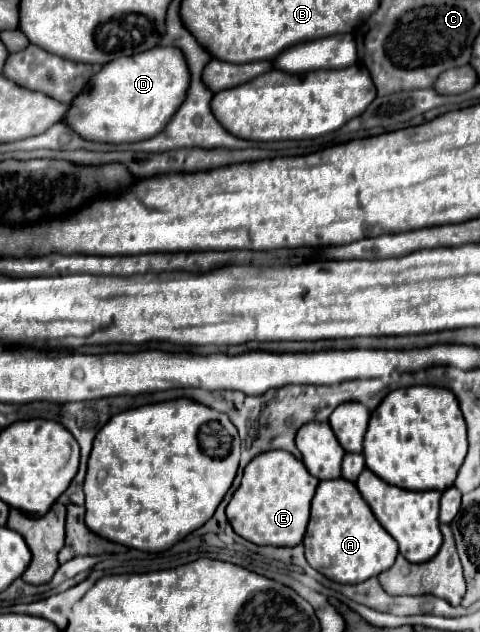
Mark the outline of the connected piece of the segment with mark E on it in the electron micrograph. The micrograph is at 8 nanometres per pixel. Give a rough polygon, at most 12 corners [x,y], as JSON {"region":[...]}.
{"region":[[289,451],[249,461],[227,505],[257,545],[303,541],[319,479]]}

